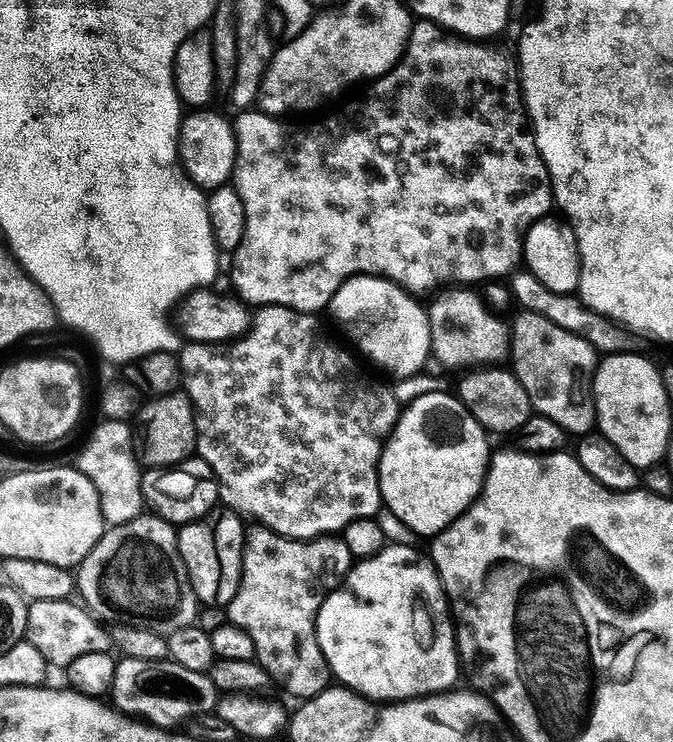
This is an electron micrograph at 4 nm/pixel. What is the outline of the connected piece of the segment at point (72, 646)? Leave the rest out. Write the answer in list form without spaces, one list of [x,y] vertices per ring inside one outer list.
[[[75,599],[34,600],[29,603],[26,614],[26,639],[38,646],[38,650],[42,650],[42,658],[46,658],[49,665],[56,667],[57,664],[60,670],[64,670],[70,662],[74,662],[74,658],[79,658],[82,654],[107,652],[113,647],[112,640],[102,625],[104,624],[83,603]]]

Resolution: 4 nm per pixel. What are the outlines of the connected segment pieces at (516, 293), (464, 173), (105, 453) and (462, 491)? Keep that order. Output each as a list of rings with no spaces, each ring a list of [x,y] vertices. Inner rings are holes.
[[[517,271],[511,277],[510,287],[515,303],[523,311],[542,314],[550,322],[554,322],[556,326],[569,330],[570,333],[578,334],[584,341],[590,341],[592,348],[595,348],[597,353],[612,355],[614,353],[633,352],[637,349],[637,333],[630,331],[615,320],[608,319],[604,315],[590,310],[580,303],[579,297],[573,293],[564,295],[558,294],[556,291],[547,290],[546,286],[543,286],[542,282],[539,282],[538,278],[530,271]]]
[[[417,19],[412,26],[412,33],[408,35],[408,44],[404,47],[404,54],[400,60],[385,74],[377,76],[371,81],[368,93],[360,100],[356,112],[349,114],[345,120],[332,120],[329,124],[320,124],[317,128],[291,128],[284,124],[283,119],[275,116],[267,116],[266,113],[259,110],[240,110],[234,116],[234,131],[236,133],[236,165],[232,168],[231,187],[236,189],[238,198],[242,198],[242,206],[246,206],[246,230],[242,234],[242,242],[236,247],[235,252],[231,253],[230,271],[232,273],[232,286],[235,295],[239,299],[252,306],[263,306],[265,304],[277,304],[293,308],[299,312],[319,313],[319,308],[327,309],[332,303],[332,295],[338,290],[338,286],[352,276],[382,276],[386,280],[392,280],[400,287],[405,288],[410,293],[421,294],[420,292],[432,292],[443,289],[445,286],[476,286],[481,282],[487,282],[497,278],[507,277],[509,274],[517,271],[524,255],[524,235],[528,232],[528,227],[535,220],[543,220],[549,215],[548,211],[553,211],[554,201],[552,199],[552,183],[548,177],[546,166],[536,149],[536,140],[532,137],[532,129],[528,119],[528,113],[524,110],[524,97],[520,95],[520,74],[518,64],[515,59],[512,60],[500,48],[491,48],[493,45],[488,42],[477,42],[467,39],[463,36],[449,34],[439,24],[432,20]]]
[[[101,419],[101,424],[88,436],[74,460],[74,467],[98,490],[98,502],[104,515],[105,525],[130,522],[130,518],[145,511],[144,491],[140,485],[142,464],[134,447],[134,428],[127,420]],[[132,427],[132,428],[131,428]],[[137,460],[137,461],[136,461]]]
[[[447,390],[414,398],[401,411],[380,450],[380,498],[383,507],[398,514],[398,518],[402,518],[402,522],[406,522],[406,526],[410,526],[417,537],[437,536],[474,503],[484,485],[484,475],[488,472],[490,459],[488,439],[489,433],[472,417],[470,410],[466,410],[459,395]]]

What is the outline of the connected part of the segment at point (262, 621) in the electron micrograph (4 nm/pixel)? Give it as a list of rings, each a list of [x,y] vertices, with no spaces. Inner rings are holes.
[[[252,526],[247,529],[244,538],[244,557],[242,558],[242,574],[240,575],[240,585],[234,594],[234,598],[226,605],[228,619],[233,624],[237,624],[242,630],[246,630],[246,634],[250,634],[250,638],[254,638],[254,650],[256,651],[255,662],[268,672],[269,677],[273,681],[280,683],[286,691],[292,696],[297,696],[297,701],[303,702],[309,700],[311,696],[316,696],[323,688],[329,687],[330,673],[328,663],[322,654],[322,650],[318,646],[318,638],[316,637],[316,619],[318,618],[318,610],[322,606],[324,597],[329,596],[331,592],[335,592],[337,588],[343,585],[348,571],[352,569],[354,558],[350,554],[350,550],[346,550],[346,542],[339,535],[329,534],[327,536],[315,536],[312,540],[290,540],[288,537],[278,534],[274,530],[263,526]]]

